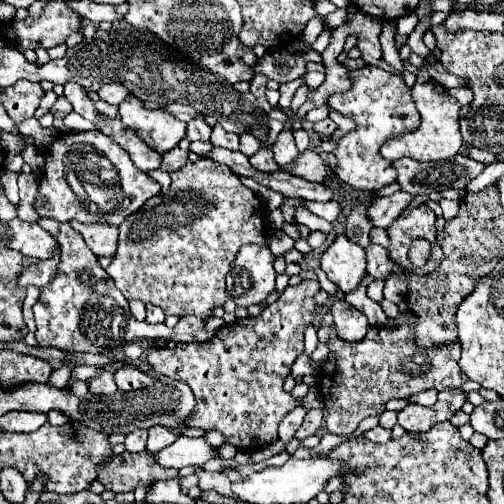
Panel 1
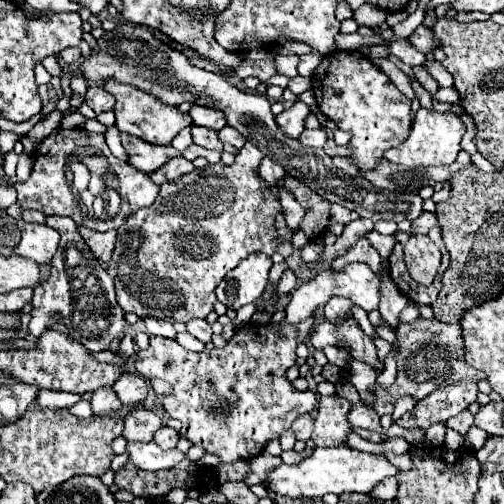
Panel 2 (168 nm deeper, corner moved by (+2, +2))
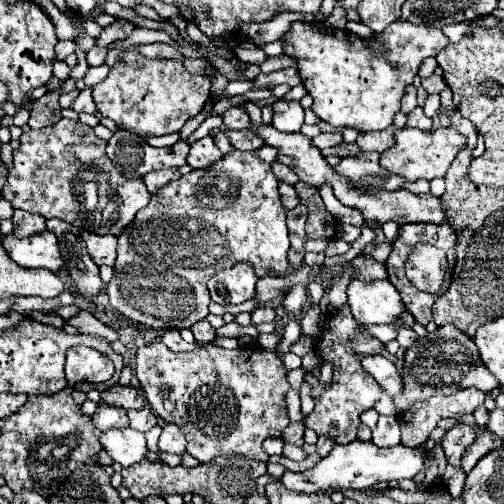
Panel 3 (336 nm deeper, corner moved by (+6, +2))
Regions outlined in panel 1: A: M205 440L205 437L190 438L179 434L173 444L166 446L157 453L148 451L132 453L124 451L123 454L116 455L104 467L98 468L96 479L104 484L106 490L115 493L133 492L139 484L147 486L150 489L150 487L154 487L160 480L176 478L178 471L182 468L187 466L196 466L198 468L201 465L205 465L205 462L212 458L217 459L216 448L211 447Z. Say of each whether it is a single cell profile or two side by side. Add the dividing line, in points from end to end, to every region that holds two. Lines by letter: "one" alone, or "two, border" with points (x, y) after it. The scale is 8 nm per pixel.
A: two, border (147, 454), (160, 466), (177, 471)

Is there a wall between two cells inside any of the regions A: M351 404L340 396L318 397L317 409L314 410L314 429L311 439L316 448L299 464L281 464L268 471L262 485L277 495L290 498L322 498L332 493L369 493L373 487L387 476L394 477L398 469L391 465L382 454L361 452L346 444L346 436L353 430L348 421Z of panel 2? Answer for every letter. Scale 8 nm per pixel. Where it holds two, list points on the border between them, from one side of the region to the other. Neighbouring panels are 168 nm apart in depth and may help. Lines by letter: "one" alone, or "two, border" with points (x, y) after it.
A: two, border (345, 444), (331, 446), (317, 447)

